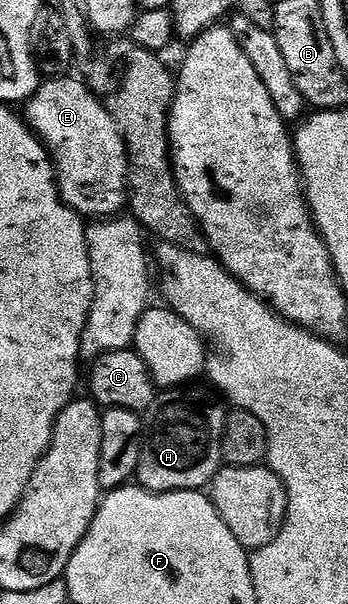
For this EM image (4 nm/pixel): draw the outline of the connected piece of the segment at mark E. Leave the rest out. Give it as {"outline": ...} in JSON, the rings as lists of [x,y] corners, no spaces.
{"outline":[[[51,77],[40,82],[39,88],[26,100],[25,118],[28,127],[39,136],[51,162],[55,164],[55,182],[59,185],[59,196],[78,215],[91,221],[102,221],[118,216],[128,206],[127,143],[119,132],[117,121],[103,107],[103,102],[83,82],[82,78]]]}

